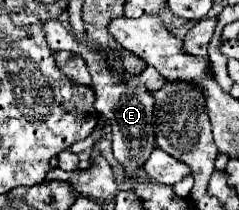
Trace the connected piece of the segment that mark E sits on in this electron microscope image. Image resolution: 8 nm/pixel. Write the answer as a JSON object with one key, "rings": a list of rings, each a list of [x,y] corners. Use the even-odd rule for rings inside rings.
{"rings":[[[48,19],[42,23],[44,27],[44,35],[46,35],[46,43],[48,47],[52,49],[68,49],[68,51],[74,51],[78,55],[82,55],[88,63],[88,71],[92,75],[92,89],[96,93],[96,101],[94,101],[94,107],[96,111],[100,113],[102,119],[110,121],[108,125],[112,127],[112,149],[114,149],[114,157],[120,161],[120,165],[124,167],[126,175],[130,177],[136,177],[136,171],[138,167],[144,165],[144,161],[148,159],[148,155],[152,153],[154,149],[154,131],[152,131],[152,107],[154,107],[154,99],[150,95],[150,91],[146,87],[130,87],[126,85],[126,81],[112,73],[104,61],[104,57],[90,49],[86,41],[80,41],[76,39],[74,33],[70,33],[60,21],[56,19]]]}

